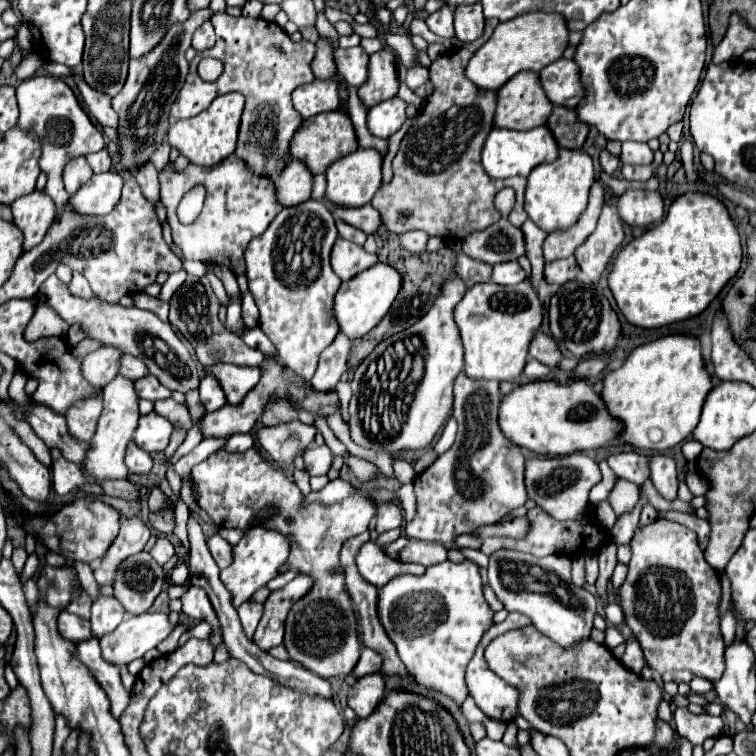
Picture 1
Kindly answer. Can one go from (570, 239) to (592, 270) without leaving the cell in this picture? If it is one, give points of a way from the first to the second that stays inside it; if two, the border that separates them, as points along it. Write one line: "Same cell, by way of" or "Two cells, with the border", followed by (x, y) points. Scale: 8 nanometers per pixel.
Two cells, with the border (574, 255), (575, 250), (587, 239), (587, 236), (590, 236), (591, 232), (595, 231), (601, 208), (606, 203)

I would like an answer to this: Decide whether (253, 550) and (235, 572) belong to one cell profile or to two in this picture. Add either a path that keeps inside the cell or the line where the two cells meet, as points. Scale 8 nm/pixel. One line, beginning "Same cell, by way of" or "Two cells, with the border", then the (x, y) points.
Same cell, by way of (258, 559), (244, 568)

